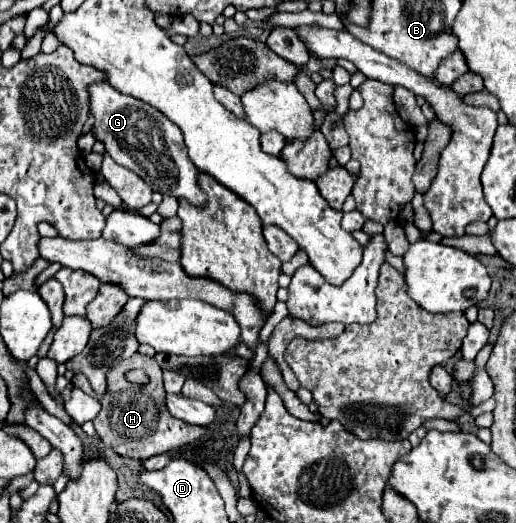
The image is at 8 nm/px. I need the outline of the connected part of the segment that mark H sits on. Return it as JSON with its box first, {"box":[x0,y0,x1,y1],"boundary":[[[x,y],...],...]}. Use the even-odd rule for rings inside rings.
{"box":[72,352,208,460],"boundary":[[[136,352],[132,358],[120,362],[118,366],[114,366],[108,372],[108,394],[106,396],[96,396],[88,378],[82,376],[82,374],[76,374],[72,378],[72,384],[82,388],[86,394],[94,396],[102,404],[102,410],[98,412],[98,416],[94,420],[96,434],[102,438],[102,442],[106,446],[114,448],[120,456],[146,460],[150,456],[164,454],[164,452],[170,452],[170,450],[178,450],[186,444],[194,444],[208,434],[208,428],[204,428],[204,426],[184,424],[182,420],[176,420],[174,416],[170,416],[168,408],[164,408],[166,390],[164,390],[164,380],[162,380],[162,368],[158,366],[158,362],[154,358],[148,358],[140,352]],[[134,368],[142,368],[148,374],[150,382],[148,384],[128,382],[124,378],[124,372],[134,370]]]}

